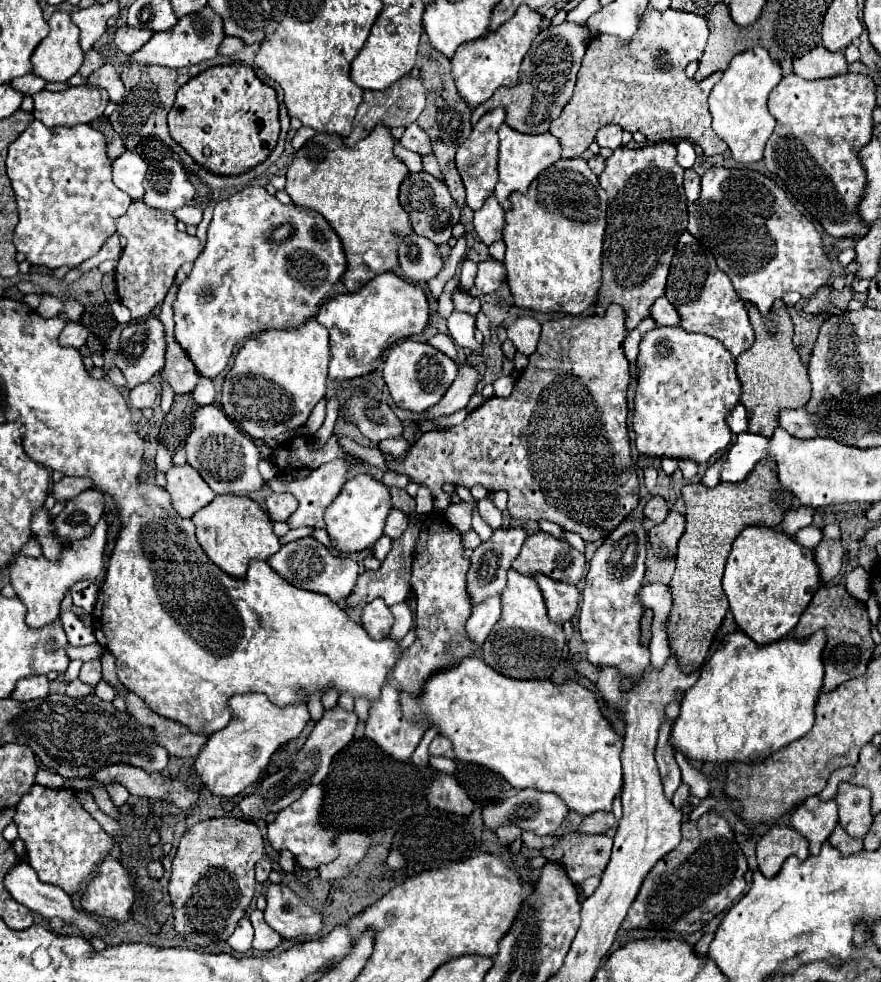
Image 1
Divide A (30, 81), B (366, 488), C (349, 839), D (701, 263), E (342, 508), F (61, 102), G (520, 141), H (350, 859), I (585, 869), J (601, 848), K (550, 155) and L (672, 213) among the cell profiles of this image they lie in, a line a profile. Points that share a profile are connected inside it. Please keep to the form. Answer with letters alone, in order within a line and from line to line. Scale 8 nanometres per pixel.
A
B E
C H
D
F
G K
I J
L

